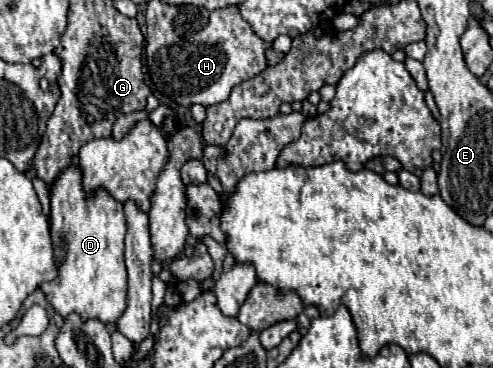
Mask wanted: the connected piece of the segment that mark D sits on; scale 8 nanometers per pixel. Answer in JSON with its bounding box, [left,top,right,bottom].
[41,165,127,325]

